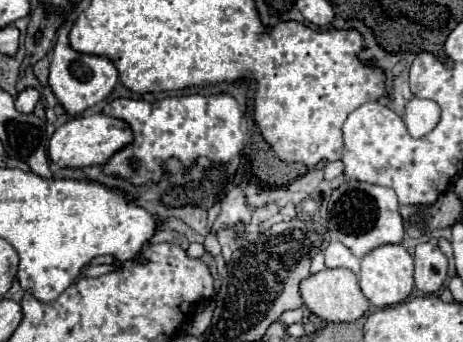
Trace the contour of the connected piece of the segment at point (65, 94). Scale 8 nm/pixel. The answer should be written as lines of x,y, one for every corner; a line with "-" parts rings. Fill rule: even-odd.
66,20
56,34
56,46
52,50
52,62
50,62
50,88
56,94
58,102
66,108
70,116
78,116
84,110
96,106
102,102
116,86
118,82
118,70
112,60
104,56
94,56
94,54
82,54
72,50
68,42
68,32
72,28
72,20

